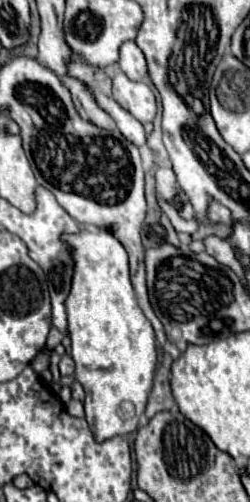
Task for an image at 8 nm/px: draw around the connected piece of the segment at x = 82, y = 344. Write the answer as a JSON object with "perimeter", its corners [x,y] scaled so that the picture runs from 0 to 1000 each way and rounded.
{"perimeter":[[[432,456],[384,460],[320,460],[296,468],[264,468],[256,480],[288,496],[296,512],[296,552],[288,576],[264,596],[272,620],[272,659],[280,659],[284,711],[304,719],[304,755],[328,763],[344,779],[336,795],[336,827],[352,851],[392,882],[448,875],[464,867],[512,867],[552,855],[560,827],[584,815],[592,787],[608,779],[616,739],[624,739],[624,671],[600,639],[576,631],[568,616],[552,612],[544,584],[520,564],[512,544],[512,508],[504,496],[448,472]]]}

